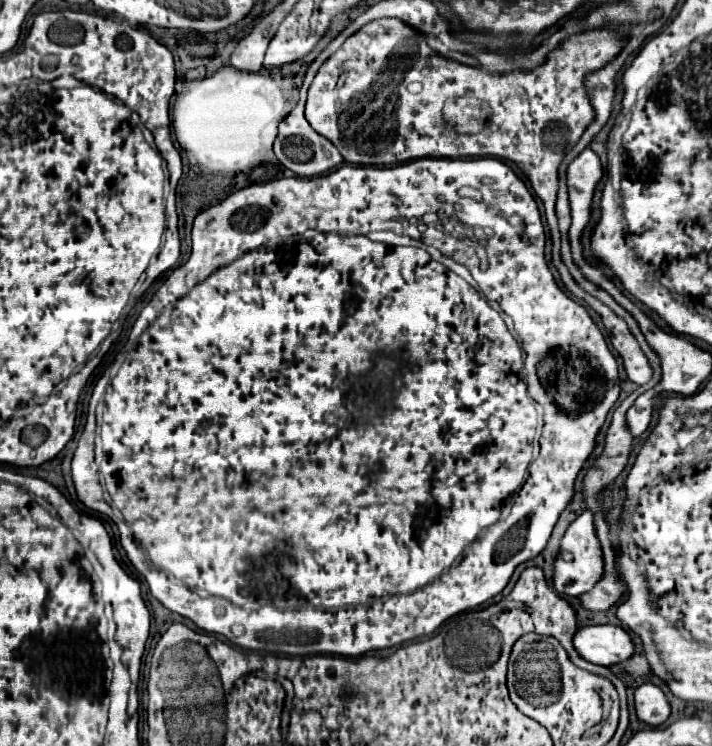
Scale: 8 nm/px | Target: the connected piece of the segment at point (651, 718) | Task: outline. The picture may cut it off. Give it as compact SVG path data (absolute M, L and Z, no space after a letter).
M643 683L635 689L635 711L637 711L639 721L651 727L665 723L665 719L671 713L663 691L655 687L653 683Z

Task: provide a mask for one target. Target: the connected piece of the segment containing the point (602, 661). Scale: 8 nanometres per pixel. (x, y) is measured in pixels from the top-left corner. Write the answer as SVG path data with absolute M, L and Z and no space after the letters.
M591 625L577 629L573 635L573 647L585 661L605 667L621 663L633 655L629 633L615 625Z

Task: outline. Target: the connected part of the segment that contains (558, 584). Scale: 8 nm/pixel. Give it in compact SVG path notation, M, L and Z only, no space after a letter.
M583 511L565 531L559 547L559 555L555 559L553 567L553 587L559 595L569 595L577 597L585 591L591 591L593 583L601 577L601 545L599 539L595 537L595 527L593 527L593 515L589 511Z

